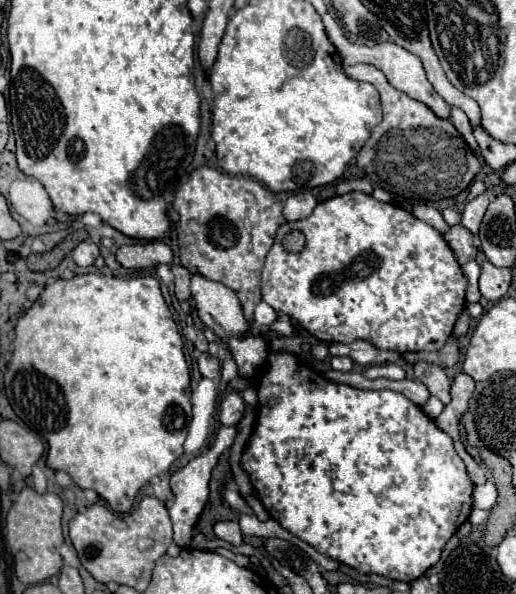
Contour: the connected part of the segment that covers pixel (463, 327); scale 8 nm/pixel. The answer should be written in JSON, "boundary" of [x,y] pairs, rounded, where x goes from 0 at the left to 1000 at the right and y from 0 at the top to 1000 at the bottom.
{"boundary":[[[897,522],[893,525],[893,532],[886,535],[886,545],[882,545],[882,556],[878,556],[878,566],[886,566],[886,569],[897,569],[897,566],[905,566],[905,559],[909,559],[909,552],[913,552],[913,545],[909,545],[909,525],[905,522]]]}

